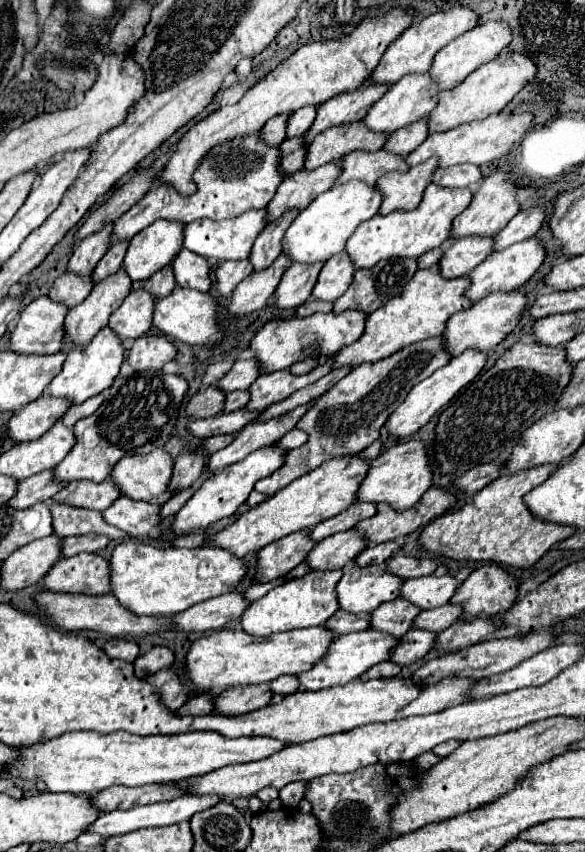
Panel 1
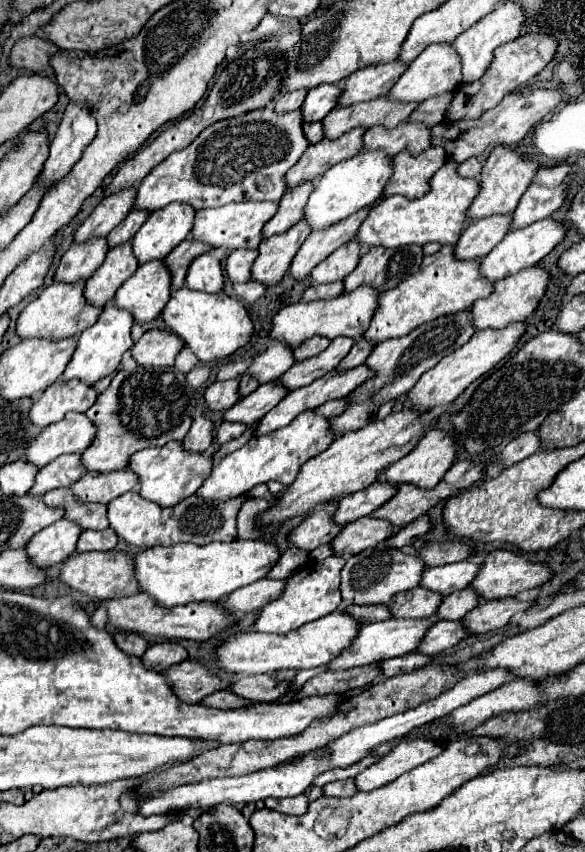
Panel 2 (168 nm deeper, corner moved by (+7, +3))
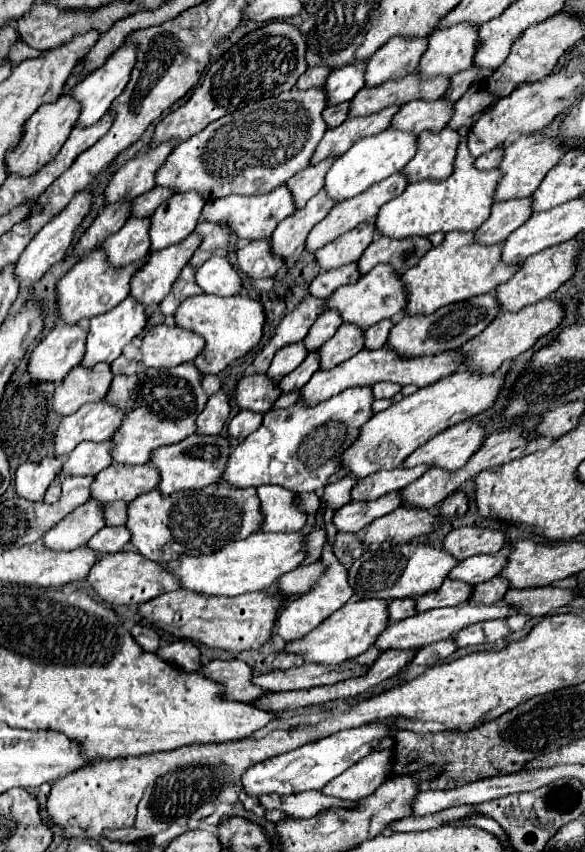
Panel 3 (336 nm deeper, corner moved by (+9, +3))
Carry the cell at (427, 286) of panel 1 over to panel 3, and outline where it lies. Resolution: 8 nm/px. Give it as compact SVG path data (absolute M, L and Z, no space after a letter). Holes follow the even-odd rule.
M450 232L446 234L444 242L436 248L430 248L422 260L410 268L404 276L404 292L406 292L406 306L404 316L420 316L432 314L442 306L468 300L472 296L480 296L492 292L498 284L508 282L520 266L506 266L500 262L502 246L482 246L474 244L474 234L470 232Z

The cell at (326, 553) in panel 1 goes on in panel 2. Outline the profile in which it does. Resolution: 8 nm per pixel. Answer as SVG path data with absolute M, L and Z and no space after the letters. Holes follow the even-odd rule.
M360 518L350 522L330 544L338 556L358 554L366 548L374 548L380 542L388 540L394 534L394 526L388 520L378 518Z

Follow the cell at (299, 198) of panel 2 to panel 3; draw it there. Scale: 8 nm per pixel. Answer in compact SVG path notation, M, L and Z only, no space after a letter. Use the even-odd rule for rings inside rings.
M334 158L322 160L320 164L308 166L306 170L298 172L298 176L292 176L292 178L290 178L290 182L286 184L286 188L290 190L290 194L292 194L292 198L294 198L296 210L304 208L306 202L308 202L314 194L318 194L318 192L322 190L322 180L324 180L326 172L330 170L332 162L334 162Z

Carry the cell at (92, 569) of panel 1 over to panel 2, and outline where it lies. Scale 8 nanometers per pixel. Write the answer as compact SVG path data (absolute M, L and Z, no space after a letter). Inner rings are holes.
M110 550L110 552L74 554L62 564L58 578L66 586L70 586L74 590L80 590L80 592L88 594L90 598L98 598L98 600L132 596L132 594L140 592L140 588L136 588L136 576L132 572L132 556L126 554L126 552L112 552Z

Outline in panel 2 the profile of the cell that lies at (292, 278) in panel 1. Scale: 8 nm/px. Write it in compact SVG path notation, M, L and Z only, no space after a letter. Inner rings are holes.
M364 208L364 212L356 212L356 216L348 216L348 220L340 220L336 228L324 228L324 232L312 232L300 246L298 254L294 256L290 274L296 280L308 278L312 268L320 264L320 260L324 260L326 256L330 256L334 250L338 250L356 236L356 228L360 228L368 212L370 208Z

